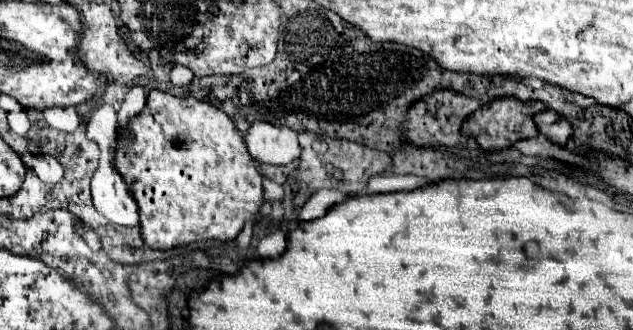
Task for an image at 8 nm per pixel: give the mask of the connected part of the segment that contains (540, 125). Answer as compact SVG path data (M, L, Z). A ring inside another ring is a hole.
M544 110L544 112L534 114L534 122L536 122L538 132L544 134L550 142L554 142L558 146L564 146L572 138L570 124L554 110Z

